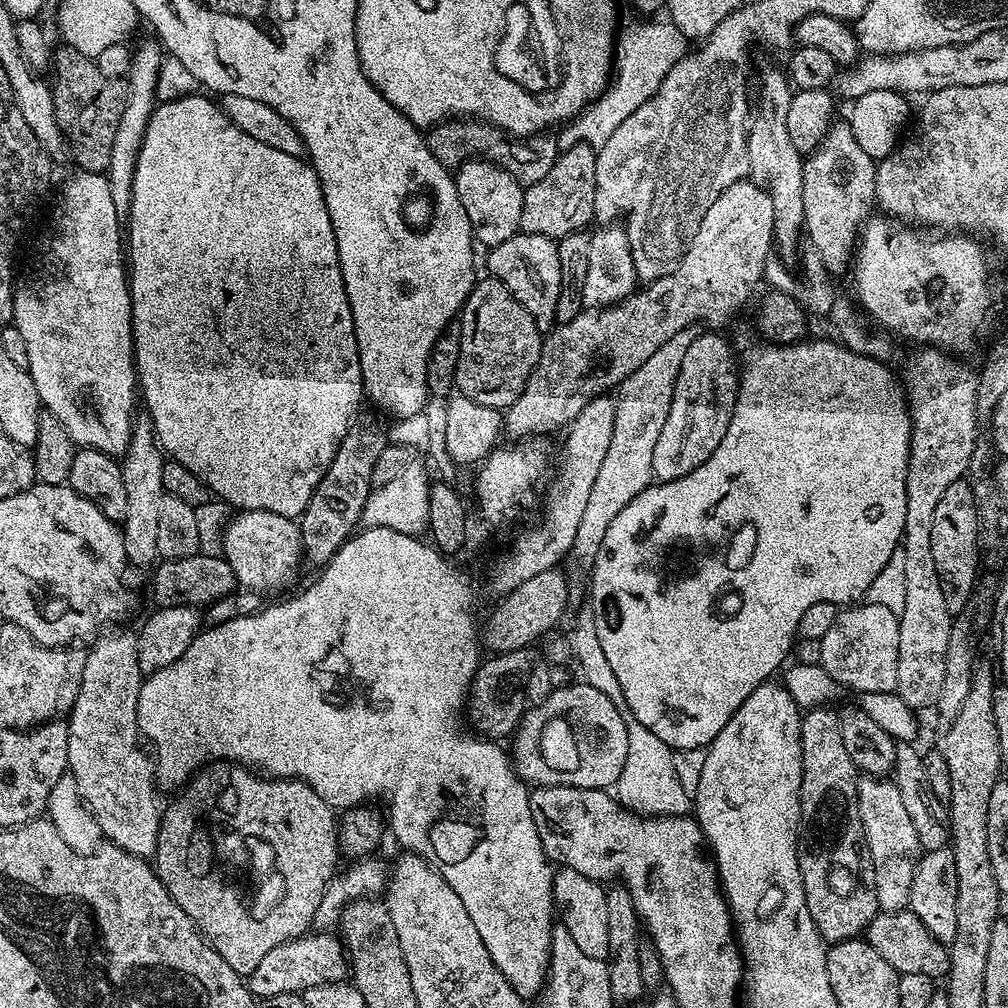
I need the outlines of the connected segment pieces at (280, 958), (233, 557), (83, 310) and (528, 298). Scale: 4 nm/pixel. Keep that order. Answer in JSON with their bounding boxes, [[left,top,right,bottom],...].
[[246,930,350,998],[222,510,302,592],[12,171,138,458],[488,231,564,334]]

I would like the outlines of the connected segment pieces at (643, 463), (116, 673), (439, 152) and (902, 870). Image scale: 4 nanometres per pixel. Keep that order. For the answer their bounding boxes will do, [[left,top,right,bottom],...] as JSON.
[[566,329,697,573],[66,633,161,854],[426,118,558,186],[856,778,922,893]]

